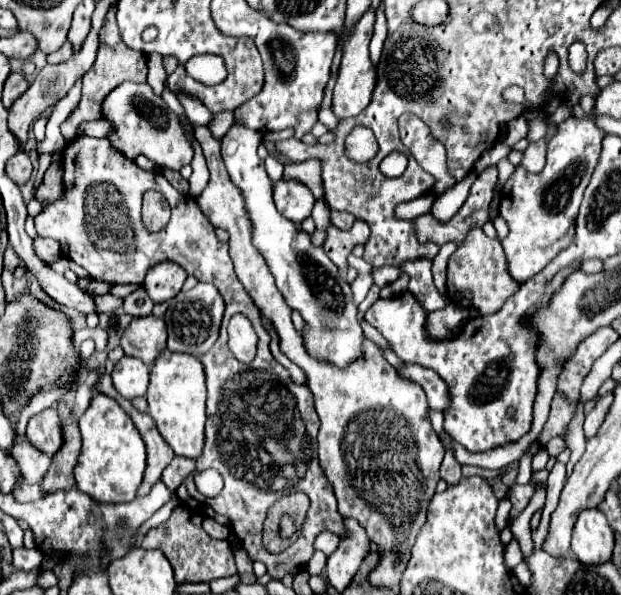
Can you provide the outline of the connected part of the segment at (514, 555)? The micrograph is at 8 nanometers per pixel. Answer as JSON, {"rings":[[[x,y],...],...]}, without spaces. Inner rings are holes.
{"rings":[[[513,539],[507,547],[505,547],[505,563],[509,569],[515,569],[519,563],[523,561],[523,553],[519,549],[519,541]]]}

